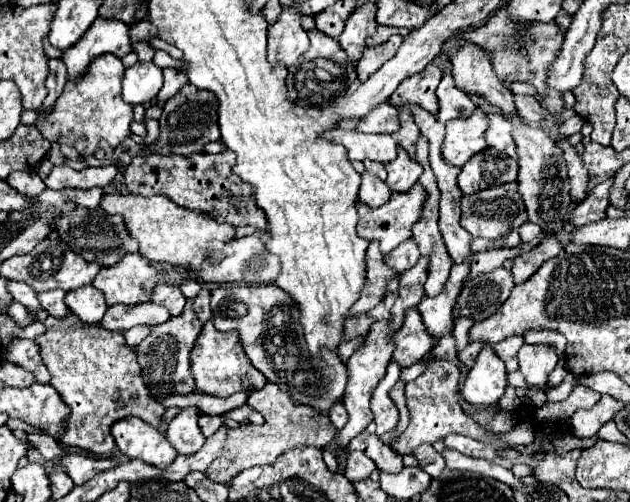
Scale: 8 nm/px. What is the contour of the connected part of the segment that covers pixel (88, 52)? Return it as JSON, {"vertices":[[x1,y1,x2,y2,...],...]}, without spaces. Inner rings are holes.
{"vertices":[[97,19,81,37,81,41,67,51,63,51,63,63,67,67,67,79,77,81,81,79,91,61,105,55,113,53,117,57,123,57,132,52,132,42,129,37,128,25,121,21,105,21]]}

